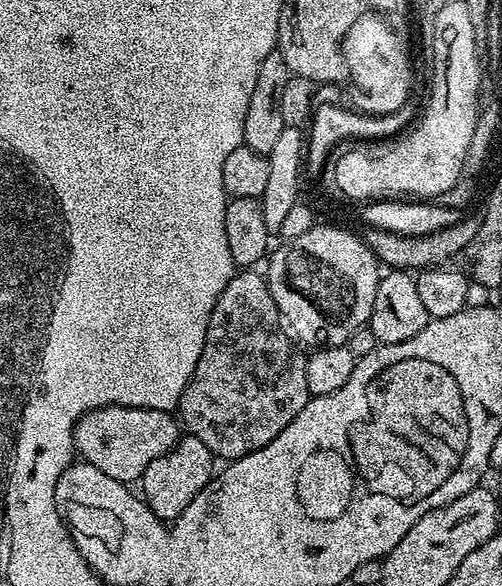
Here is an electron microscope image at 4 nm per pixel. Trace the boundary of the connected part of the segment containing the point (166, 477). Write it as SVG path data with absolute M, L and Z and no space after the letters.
M188 434L182 435L170 452L155 458L155 462L151 462L151 466L147 466L147 470L141 475L139 488L142 488L140 491L143 499L157 515L157 519L172 522L179 514L183 514L183 510L187 510L192 500L214 479L213 463L213 452L207 450L207 446L199 442L199 438Z

